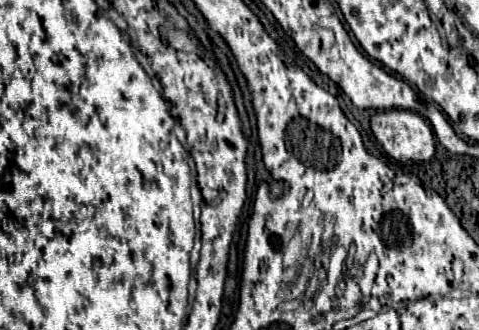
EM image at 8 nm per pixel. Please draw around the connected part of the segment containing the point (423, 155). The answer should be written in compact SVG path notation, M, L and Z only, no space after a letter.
M391 109L377 113L371 119L371 129L387 155L397 161L427 161L435 153L429 123L413 111Z

